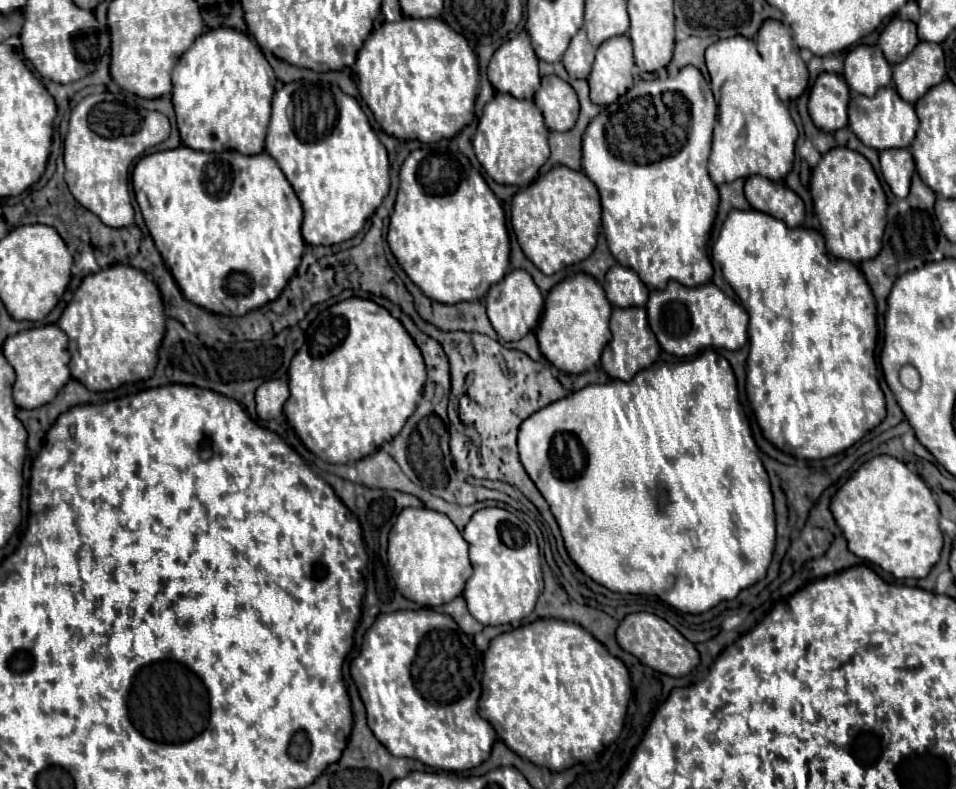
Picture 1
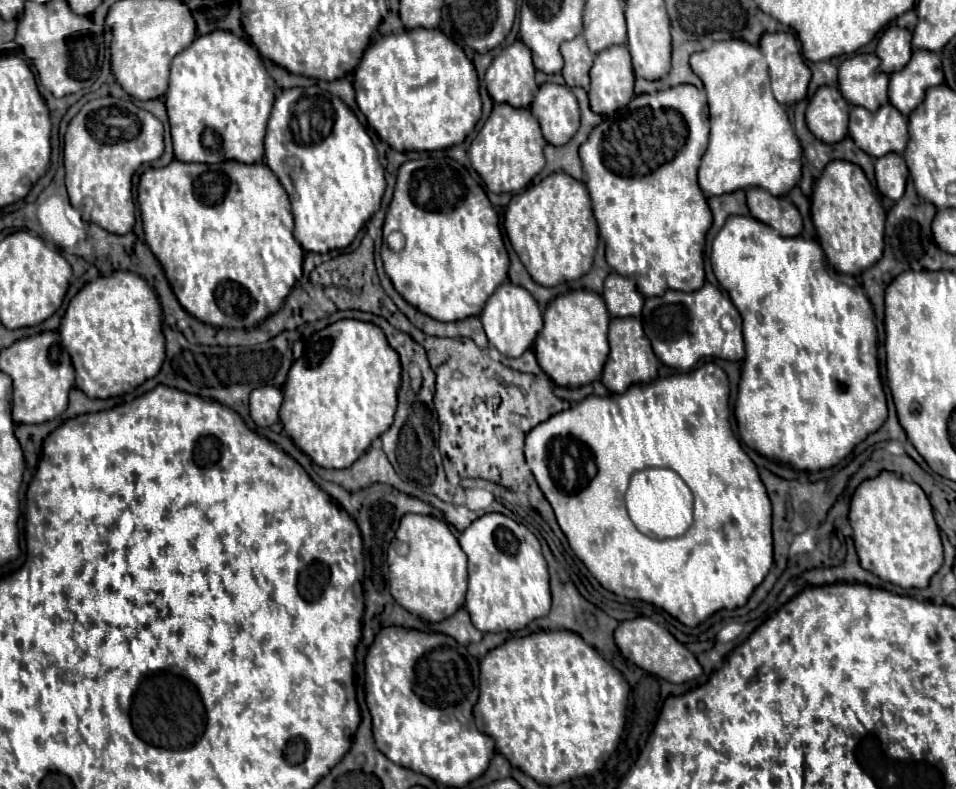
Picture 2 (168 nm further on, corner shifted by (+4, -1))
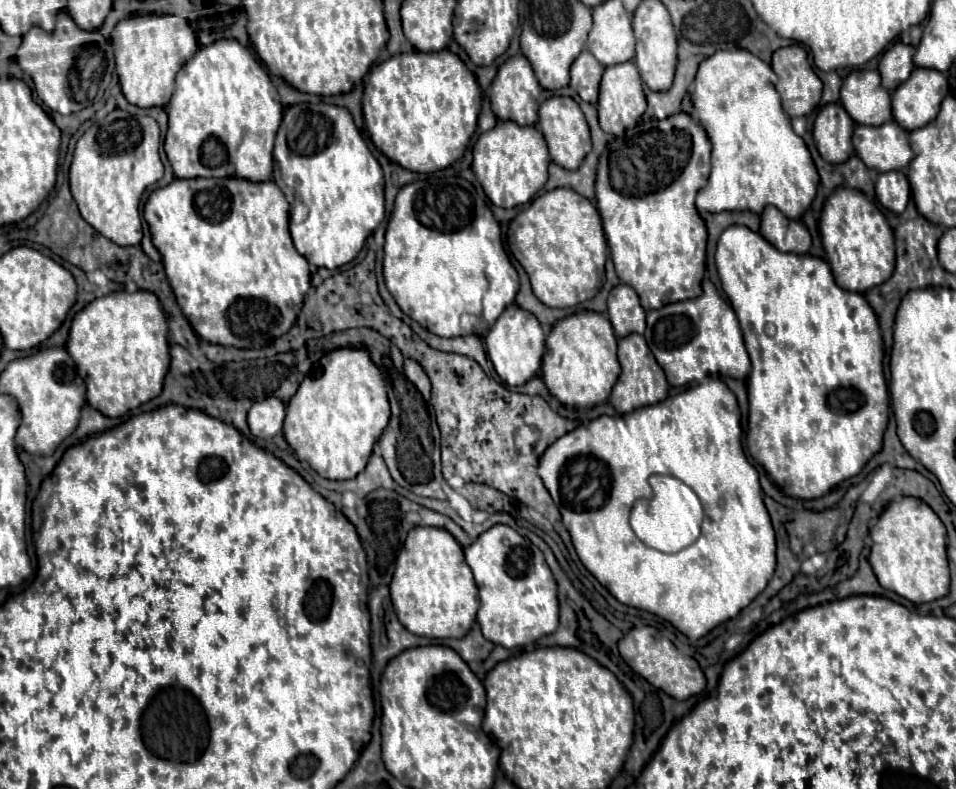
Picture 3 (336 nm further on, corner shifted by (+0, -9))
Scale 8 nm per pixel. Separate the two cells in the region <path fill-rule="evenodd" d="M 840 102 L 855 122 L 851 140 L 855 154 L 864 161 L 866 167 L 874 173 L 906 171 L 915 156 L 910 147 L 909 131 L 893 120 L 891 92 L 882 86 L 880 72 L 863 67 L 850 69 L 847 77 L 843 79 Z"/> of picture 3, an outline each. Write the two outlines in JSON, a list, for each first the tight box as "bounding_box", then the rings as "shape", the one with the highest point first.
[{"bounding_box":[840,67,893,126],"shape":[[[863,67],[850,69],[843,79],[840,102],[855,124],[879,126],[893,120],[891,92],[882,86],[877,70]]]},{"bounding_box":[851,120,915,173],"shape":[[[895,120],[879,126],[855,124],[851,137],[855,154],[874,173],[906,171],[915,154],[906,131]]]}]

